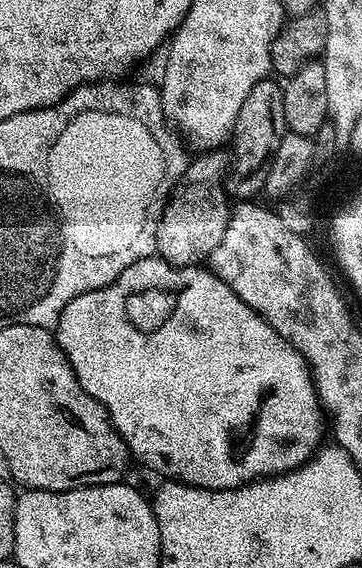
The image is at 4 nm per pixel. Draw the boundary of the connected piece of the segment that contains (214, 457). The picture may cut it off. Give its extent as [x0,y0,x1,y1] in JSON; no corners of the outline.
[56,255,324,489]

